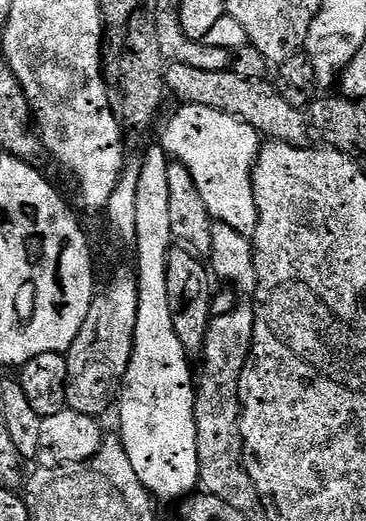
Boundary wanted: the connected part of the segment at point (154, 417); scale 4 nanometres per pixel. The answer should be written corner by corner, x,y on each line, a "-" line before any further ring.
143,168
140,184
136,184
136,240
133,243
138,249
138,315
134,351
116,411
122,421
120,441
128,452
128,460
132,460
136,476
140,476
140,484
144,484
159,503
177,503
193,495
200,486
194,415
196,378
193,373
190,375
191,359
184,344
180,344
180,336
176,336
176,328
172,328
172,308
168,304
168,256
173,242
168,217
168,172
165,168

